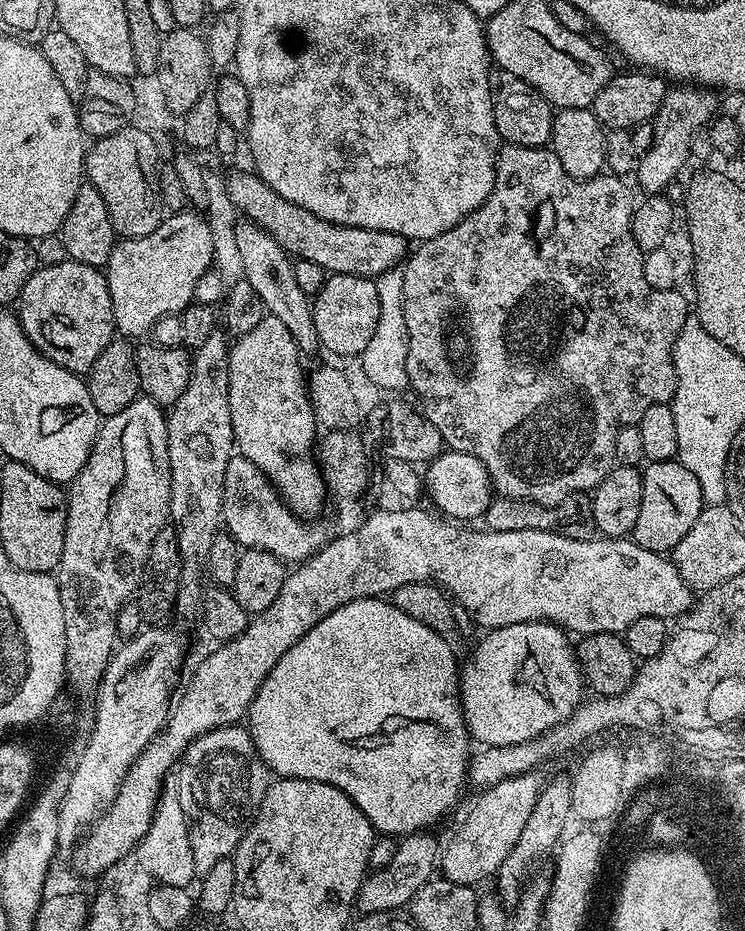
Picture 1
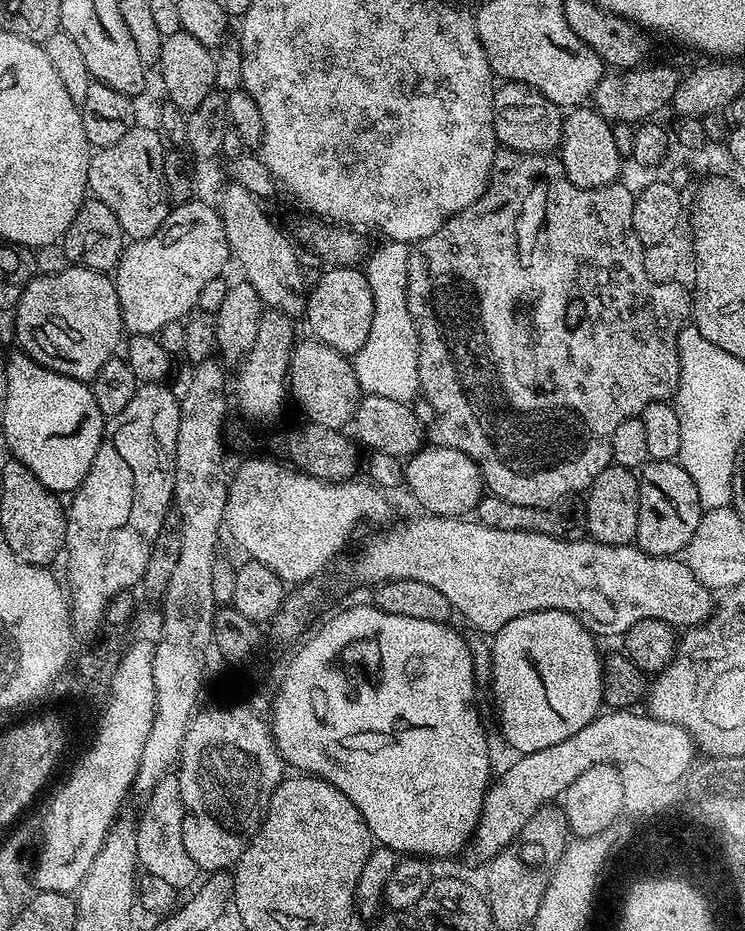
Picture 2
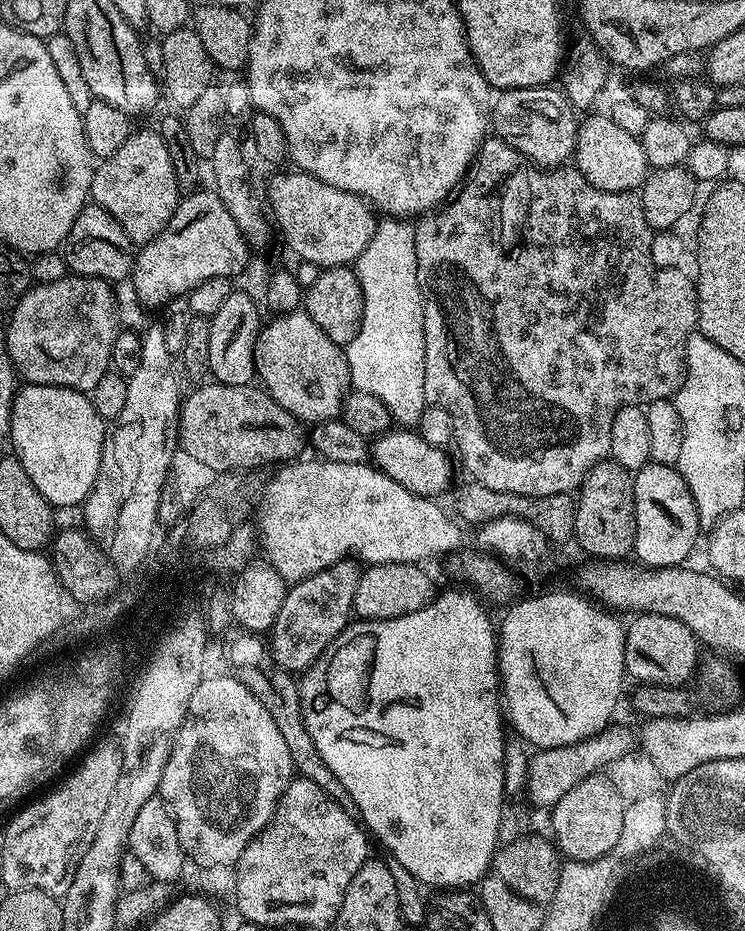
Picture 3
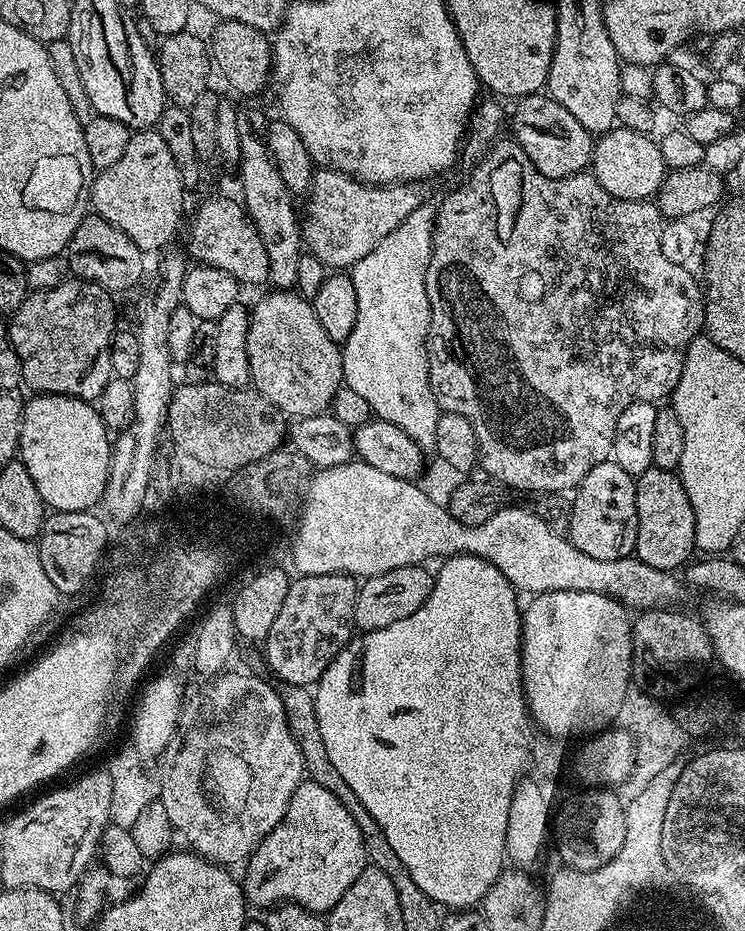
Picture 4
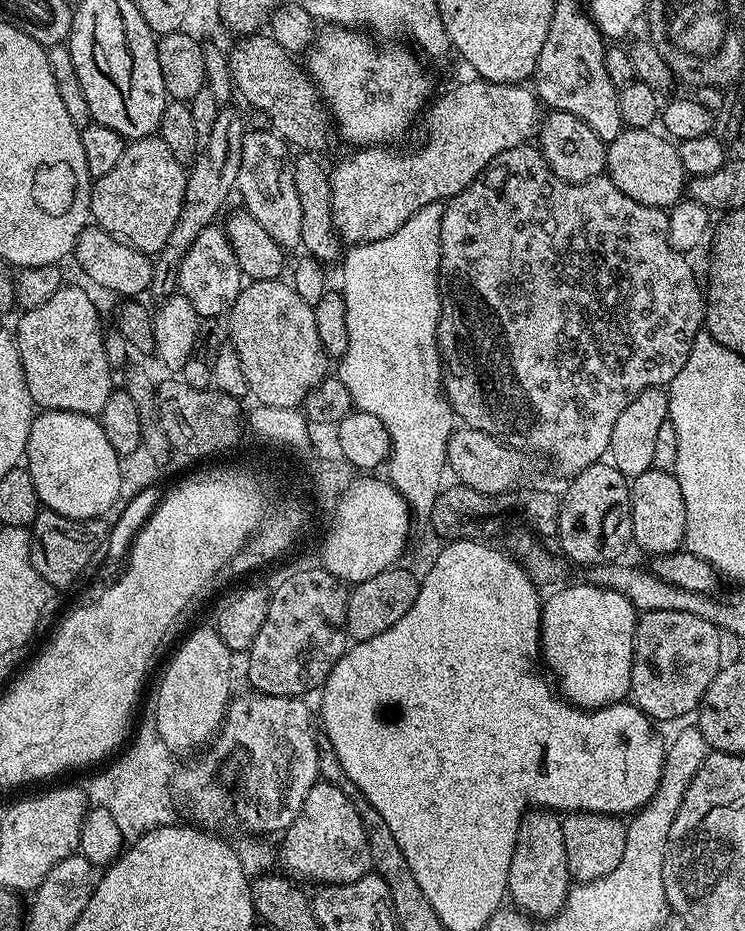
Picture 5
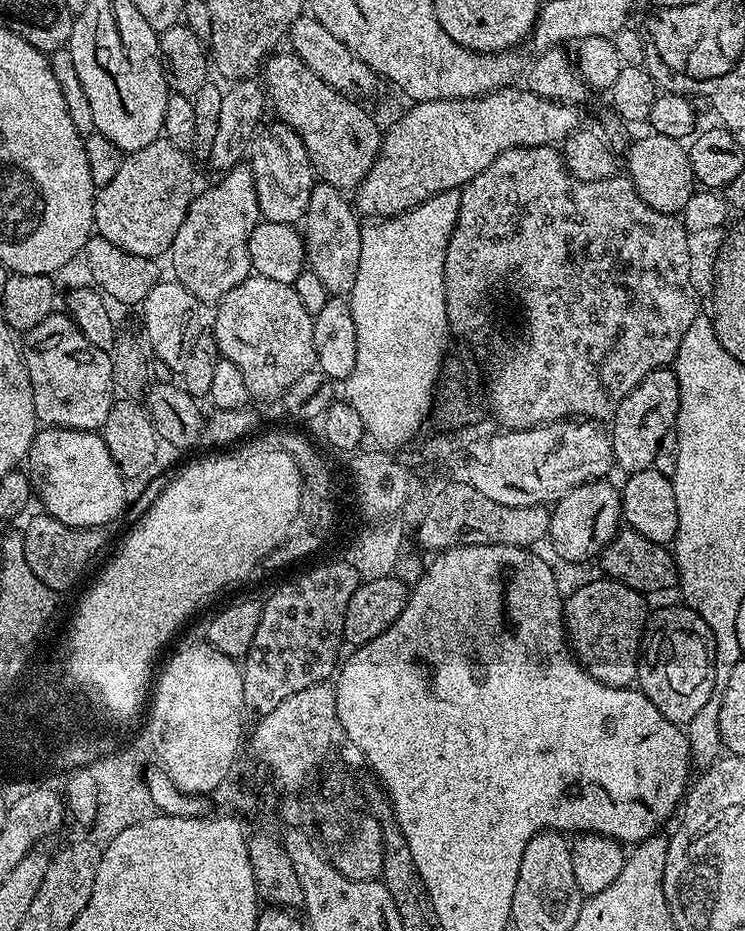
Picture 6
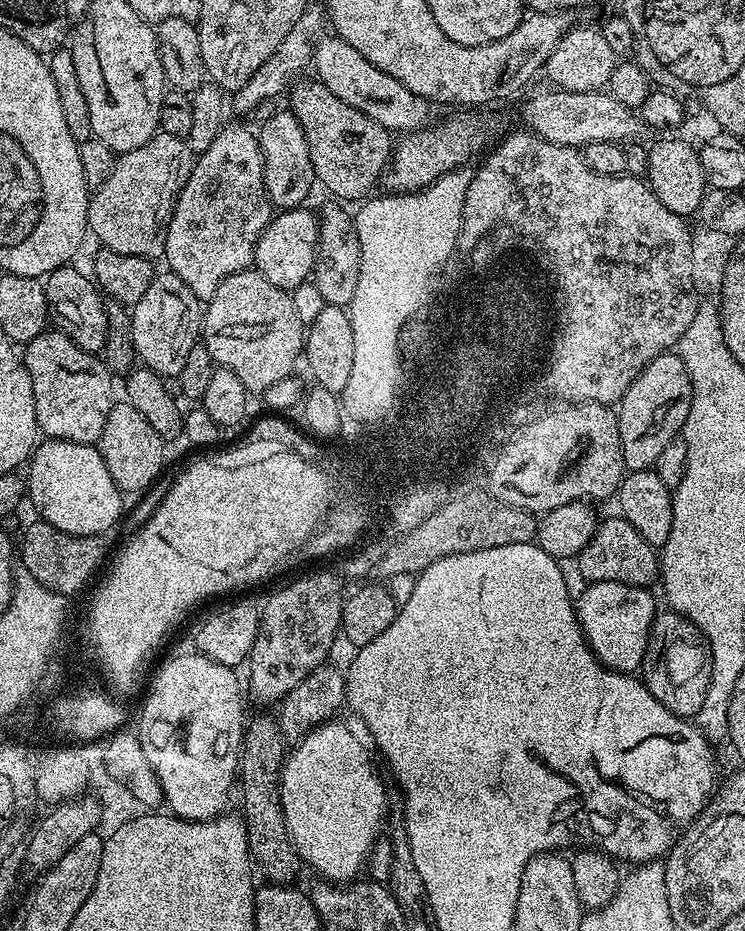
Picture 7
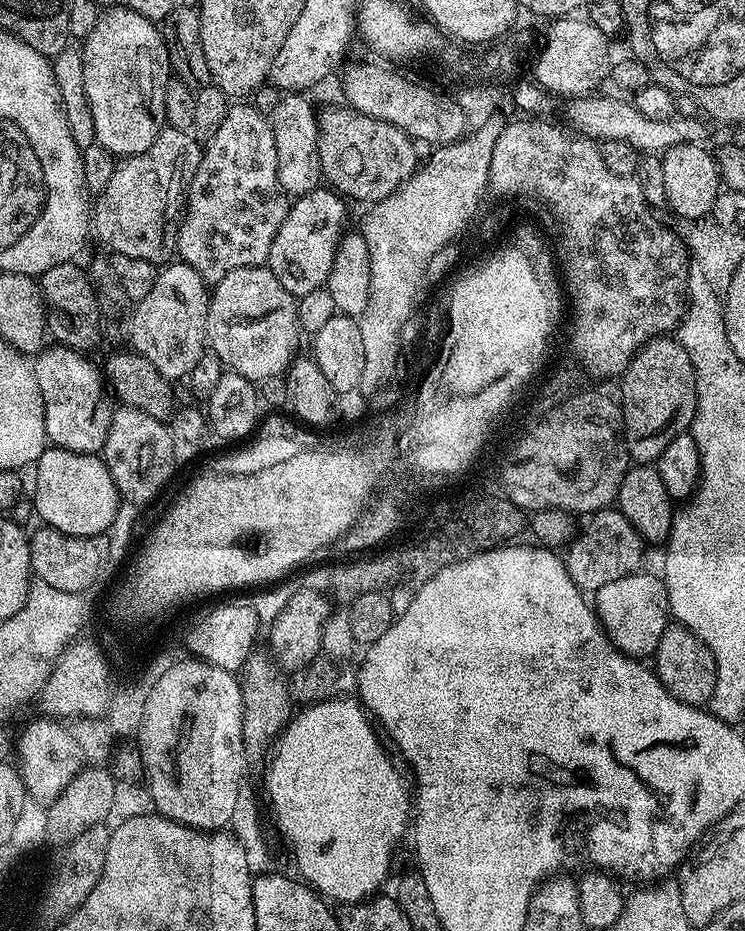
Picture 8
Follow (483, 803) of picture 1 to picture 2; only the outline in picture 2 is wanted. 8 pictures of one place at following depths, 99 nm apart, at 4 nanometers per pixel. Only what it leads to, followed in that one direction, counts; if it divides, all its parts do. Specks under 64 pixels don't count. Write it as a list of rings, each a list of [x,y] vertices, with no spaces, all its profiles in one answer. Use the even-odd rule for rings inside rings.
[[[604,710],[597,715],[578,734],[574,734],[566,742],[558,742],[558,746],[546,746],[546,750],[537,752],[523,753],[500,777],[497,775],[491,781],[487,794],[484,796],[484,805],[480,811],[480,817],[476,823],[476,829],[472,831],[470,841],[470,852],[476,860],[489,862],[499,854],[508,844],[516,839],[523,827],[530,821],[533,808],[541,801],[546,801],[549,796],[556,793],[557,789],[564,788],[572,777],[576,777],[584,768],[596,760],[611,760],[613,757],[619,757],[619,760],[639,760],[648,764],[648,768],[660,768],[660,780],[675,780],[680,776],[686,766],[689,766],[697,755],[696,745],[692,742],[692,736],[682,730],[682,726],[674,726],[665,720],[656,720],[650,715],[641,714],[636,710]]]

